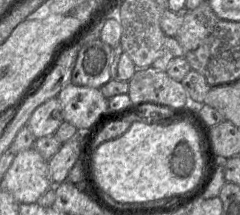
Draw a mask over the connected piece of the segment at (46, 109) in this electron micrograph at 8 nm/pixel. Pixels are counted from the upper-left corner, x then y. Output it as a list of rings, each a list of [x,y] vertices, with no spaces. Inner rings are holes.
[[[52,98],[40,105],[32,113],[27,126],[36,139],[54,135],[64,122],[63,108],[59,99]]]

